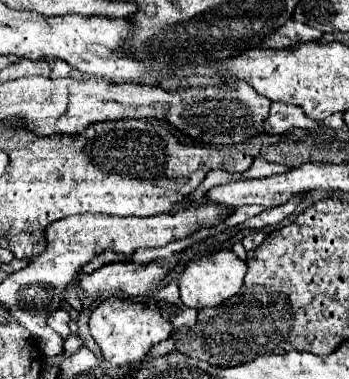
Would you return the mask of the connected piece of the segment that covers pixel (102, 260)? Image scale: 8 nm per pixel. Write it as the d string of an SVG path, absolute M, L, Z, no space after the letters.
M106 250L106 254L98 254L98 258L94 258L94 262L90 262L90 266L82 266L82 272L78 272L78 276L80 274L90 274L90 272L98 270L100 266L110 264L114 260L118 260L118 254L110 254L110 250Z

